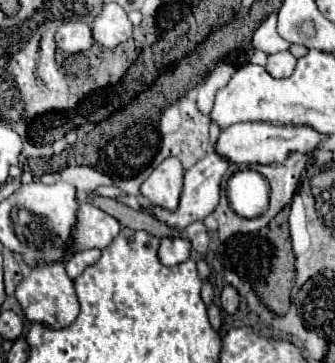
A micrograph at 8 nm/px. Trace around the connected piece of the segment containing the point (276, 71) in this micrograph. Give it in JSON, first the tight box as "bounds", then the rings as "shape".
{"bounds":[267,52,297,78],"shape":[[[277,52],[277,54],[271,54],[269,56],[269,62],[267,62],[267,72],[275,78],[285,78],[285,76],[291,76],[293,68],[297,64],[297,58],[291,54],[291,52]]]}

